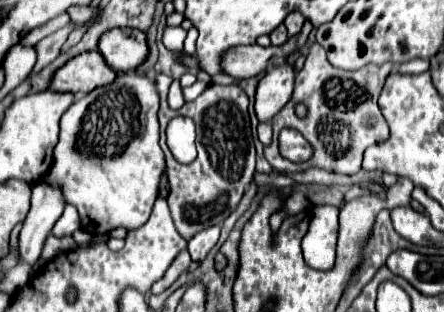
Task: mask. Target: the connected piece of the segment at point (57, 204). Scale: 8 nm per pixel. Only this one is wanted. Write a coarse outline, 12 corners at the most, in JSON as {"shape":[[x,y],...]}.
{"shape":[[56,185],[32,187],[20,231],[20,259],[34,265],[64,211]]}

